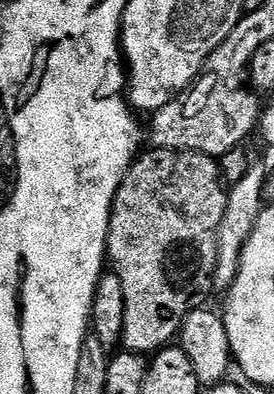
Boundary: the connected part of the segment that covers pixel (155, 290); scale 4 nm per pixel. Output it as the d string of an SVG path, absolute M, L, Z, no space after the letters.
M153 148L144 154L138 155L129 168L128 174L123 178L119 190L113 199L113 209L109 215L109 242L107 245L107 260L112 271L117 273L119 282L123 282L123 302L125 313L123 314L123 330L121 344L124 351L138 354L153 354L166 347L169 340L181 331L181 323L197 308L206 307L209 295L214 295L213 275L215 274L215 262L217 261L217 231L223 222L223 214L229 201L226 185L223 183L219 164L214 157L205 156L202 152L172 152L166 148Z

